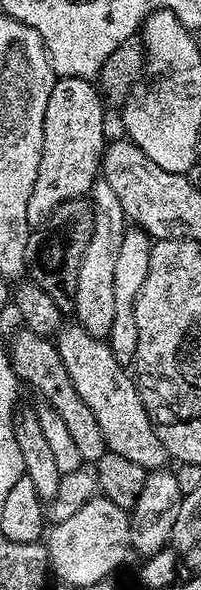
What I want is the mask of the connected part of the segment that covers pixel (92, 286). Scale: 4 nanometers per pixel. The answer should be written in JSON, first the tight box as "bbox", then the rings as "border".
{"bbox":[73,177,129,339],"border":[[[102,177],[96,179],[95,186],[91,188],[89,202],[93,208],[93,218],[89,224],[91,235],[86,236],[87,248],[85,257],[81,261],[81,269],[77,273],[77,289],[75,290],[73,308],[75,307],[75,315],[79,318],[76,319],[78,326],[86,329],[93,337],[106,339],[109,329],[113,329],[113,312],[117,301],[117,297],[113,297],[113,272],[117,253],[121,253],[123,235],[129,230],[129,223],[121,209],[121,201],[117,201],[117,193],[113,193],[113,188]]]}

